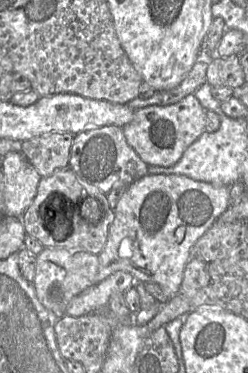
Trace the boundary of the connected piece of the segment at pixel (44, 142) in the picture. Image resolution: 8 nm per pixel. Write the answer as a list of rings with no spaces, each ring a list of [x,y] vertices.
[[[51,132],[29,139],[21,144],[21,152],[42,177],[67,168],[75,135]]]

